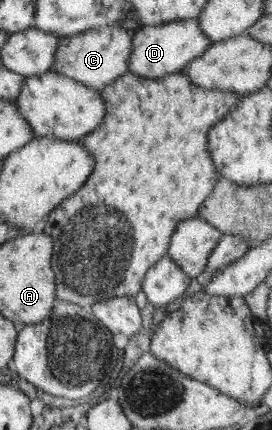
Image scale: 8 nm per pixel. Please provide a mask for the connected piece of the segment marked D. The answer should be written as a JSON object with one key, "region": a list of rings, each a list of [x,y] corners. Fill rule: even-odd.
{"region":[[[199,18],[190,20],[174,20],[168,24],[158,26],[140,27],[133,32],[132,51],[130,51],[130,63],[128,71],[134,76],[142,78],[164,77],[172,73],[178,73],[186,67],[194,58],[202,55],[212,40],[206,38],[206,34],[200,30]]]}

